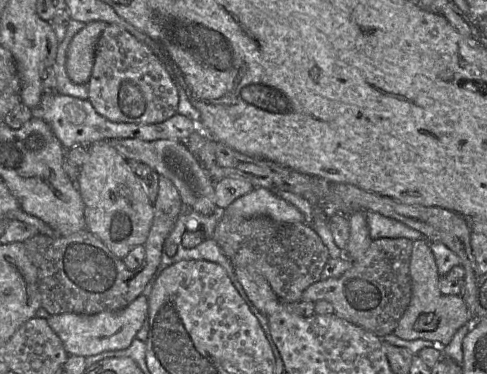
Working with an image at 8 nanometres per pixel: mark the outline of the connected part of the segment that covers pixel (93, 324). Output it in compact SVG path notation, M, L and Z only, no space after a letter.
M141 294L125 308L117 311L103 311L92 315L63 313L51 315L47 321L69 355L89 357L105 351L128 348L148 318L148 314L148 297Z

